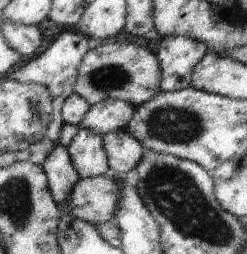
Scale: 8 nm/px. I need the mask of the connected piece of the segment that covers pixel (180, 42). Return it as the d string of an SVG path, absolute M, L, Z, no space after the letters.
M162 37L155 54L161 66L161 92L190 87L195 66L210 51L206 43L192 37Z

